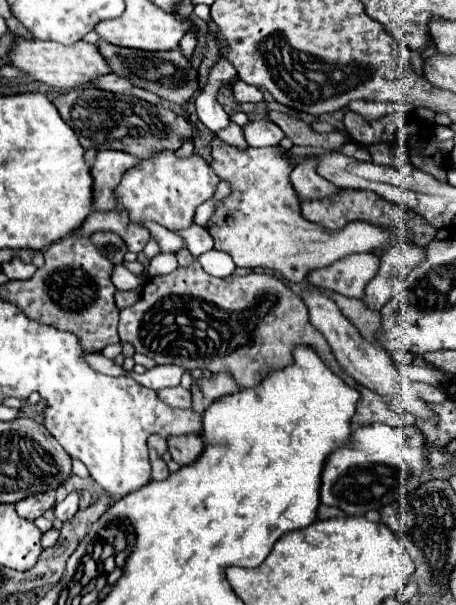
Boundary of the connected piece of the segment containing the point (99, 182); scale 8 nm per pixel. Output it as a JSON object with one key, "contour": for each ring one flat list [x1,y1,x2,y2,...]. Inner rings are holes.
{"contour":[[98,150,96,152,96,160,90,170,92,180,94,180,94,186,92,186,94,210,98,210,98,212,114,210,116,200,112,198,112,190,118,186,120,176,138,162,140,160,136,156,130,156,130,154,118,152,118,150]]}

